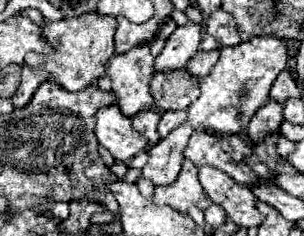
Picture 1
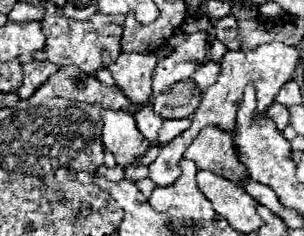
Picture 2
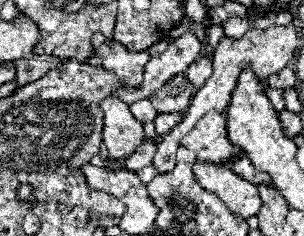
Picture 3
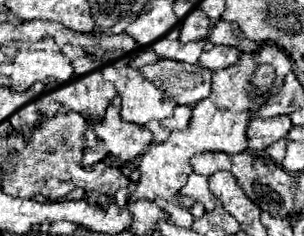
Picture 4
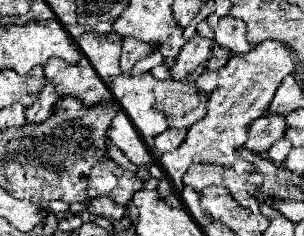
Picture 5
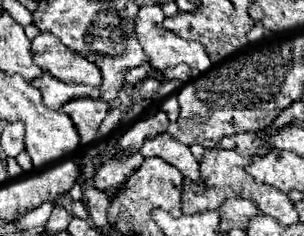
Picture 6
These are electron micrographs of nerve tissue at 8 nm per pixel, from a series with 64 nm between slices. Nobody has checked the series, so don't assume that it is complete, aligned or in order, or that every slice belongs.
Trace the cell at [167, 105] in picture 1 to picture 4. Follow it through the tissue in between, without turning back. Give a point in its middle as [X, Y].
[175, 78]

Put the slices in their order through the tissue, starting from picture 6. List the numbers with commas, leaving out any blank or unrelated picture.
6, 3, 2, 1, 5, 4

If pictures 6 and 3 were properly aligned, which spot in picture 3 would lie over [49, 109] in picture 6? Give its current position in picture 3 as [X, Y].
[247, 147]

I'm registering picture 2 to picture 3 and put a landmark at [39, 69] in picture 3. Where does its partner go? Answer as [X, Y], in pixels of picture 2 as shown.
[44, 73]

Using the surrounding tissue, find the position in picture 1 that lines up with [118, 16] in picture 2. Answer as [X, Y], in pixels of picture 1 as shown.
[111, 13]

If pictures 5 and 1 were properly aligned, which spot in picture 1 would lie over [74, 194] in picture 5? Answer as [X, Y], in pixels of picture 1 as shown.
[58, 189]

